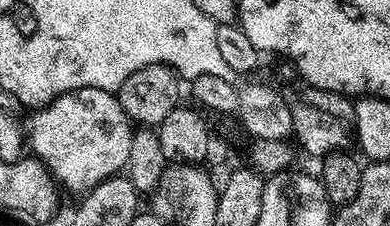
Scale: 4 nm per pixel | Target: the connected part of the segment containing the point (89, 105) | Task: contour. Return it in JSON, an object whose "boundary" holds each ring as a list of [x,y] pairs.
{"boundary":[[[95,87],[73,90],[57,97],[52,104],[38,109],[32,114],[33,125],[28,126],[27,141],[34,149],[36,160],[44,162],[46,168],[62,186],[74,189],[77,195],[94,189],[99,182],[108,177],[120,174],[127,163],[127,155],[131,155],[131,139],[133,138],[134,122],[123,111],[117,102],[116,92],[99,90]]]}

